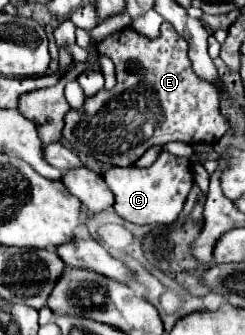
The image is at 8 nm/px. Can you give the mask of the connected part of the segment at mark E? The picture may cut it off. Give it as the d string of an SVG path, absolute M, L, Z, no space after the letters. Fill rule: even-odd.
M170 22L162 24L162 34L156 40L148 40L134 30L120 30L104 38L100 46L102 54L116 66L118 84L112 90L100 90L96 96L86 98L80 110L70 110L70 114L66 114L62 134L72 150L112 166L130 166L156 144L166 144L172 140L186 144L216 144L218 138L222 138L226 132L226 122L220 116L220 90L194 74L188 60L188 42L174 30L174 26L170 26Z

